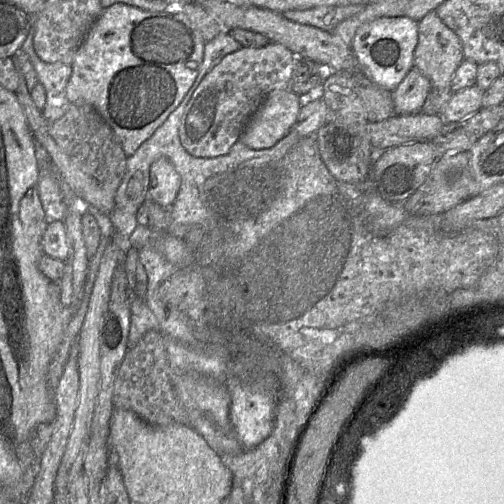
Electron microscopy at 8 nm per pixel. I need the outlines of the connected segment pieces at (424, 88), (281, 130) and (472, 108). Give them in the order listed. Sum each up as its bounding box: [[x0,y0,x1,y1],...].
[[392,67,433,115],[240,88,303,150],[441,85,484,123]]

